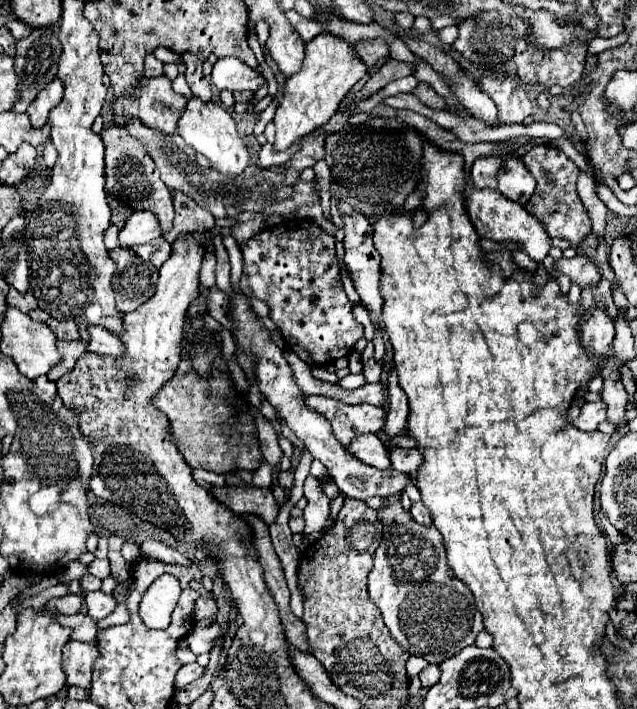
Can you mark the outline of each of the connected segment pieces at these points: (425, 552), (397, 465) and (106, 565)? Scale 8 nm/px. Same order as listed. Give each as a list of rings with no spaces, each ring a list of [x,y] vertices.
[[[400,498],[386,500],[388,506],[378,510],[378,518],[382,520],[382,542],[374,552],[374,568],[368,574],[368,592],[382,610],[384,624],[392,632],[392,638],[410,654],[422,656],[430,664],[440,664],[444,658],[450,658],[474,644],[478,632],[484,630],[482,616],[474,604],[472,592],[452,574],[450,566],[446,564],[446,548],[440,532],[434,526],[416,524],[410,512],[400,506]]]
[[[402,448],[392,450],[390,458],[392,458],[394,470],[406,472],[406,474],[416,472],[420,468],[420,464],[422,464],[422,454],[416,448],[412,448],[412,450],[402,450]]]
[[[104,558],[104,560],[94,560],[94,562],[90,564],[88,572],[90,572],[92,576],[98,576],[100,580],[104,580],[106,576],[110,576],[110,562],[108,562],[108,558]]]

